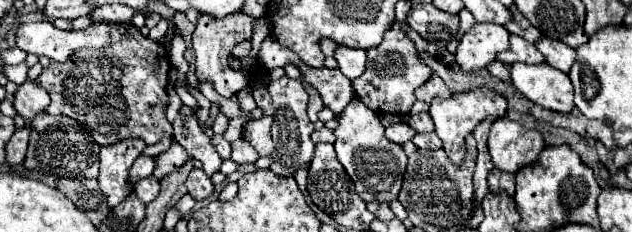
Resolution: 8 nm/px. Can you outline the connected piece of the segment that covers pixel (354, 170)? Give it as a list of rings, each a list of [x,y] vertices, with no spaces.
[[[352,99],[342,111],[334,135],[336,135],[334,147],[338,161],[344,165],[348,177],[354,181],[360,199],[366,203],[372,201],[390,203],[398,199],[398,191],[402,187],[402,175],[406,171],[406,155],[402,151],[402,145],[396,145],[384,137],[384,125],[380,123],[378,115],[370,111],[360,99]]]

